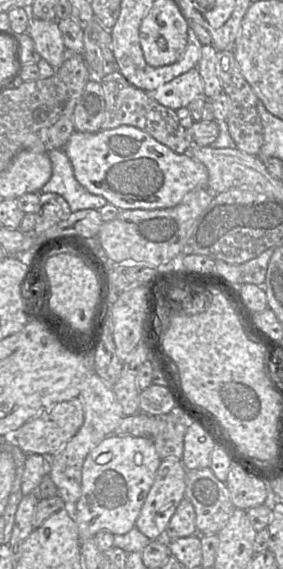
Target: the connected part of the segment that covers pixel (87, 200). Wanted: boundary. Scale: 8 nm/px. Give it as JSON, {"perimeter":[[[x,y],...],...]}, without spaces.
{"perimeter":[[[62,149],[48,151],[52,163],[52,175],[40,192],[53,192],[62,196],[72,212],[82,209],[96,209],[106,205],[107,200],[90,193],[75,178],[71,162]]]}

